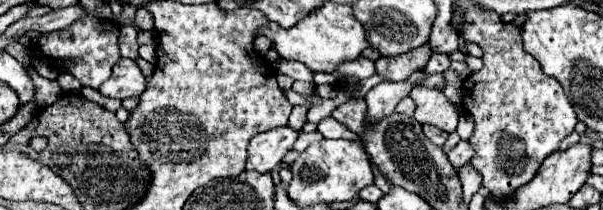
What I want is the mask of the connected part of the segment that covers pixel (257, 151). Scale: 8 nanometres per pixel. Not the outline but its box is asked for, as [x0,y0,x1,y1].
[245,125,299,173]

